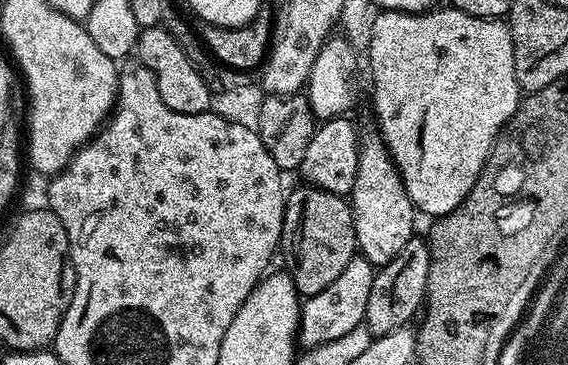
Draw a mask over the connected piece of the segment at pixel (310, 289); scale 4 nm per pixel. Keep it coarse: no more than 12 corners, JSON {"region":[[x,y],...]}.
{"region":[[288,193],[280,255],[302,297],[357,251],[346,197]]}

